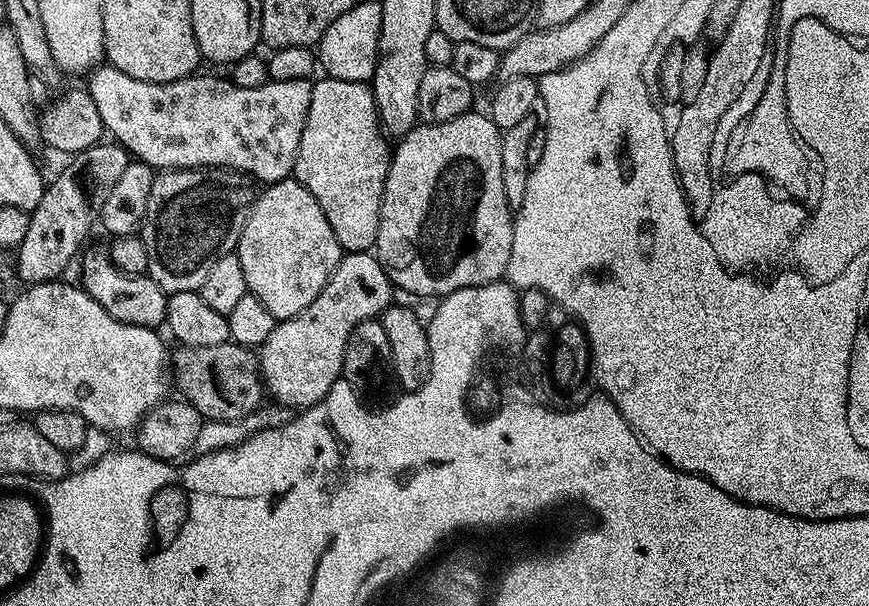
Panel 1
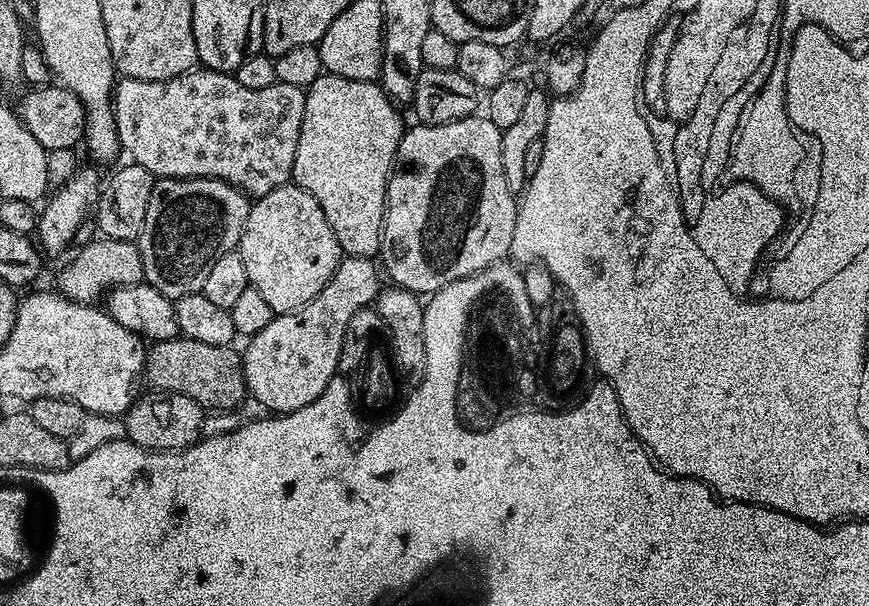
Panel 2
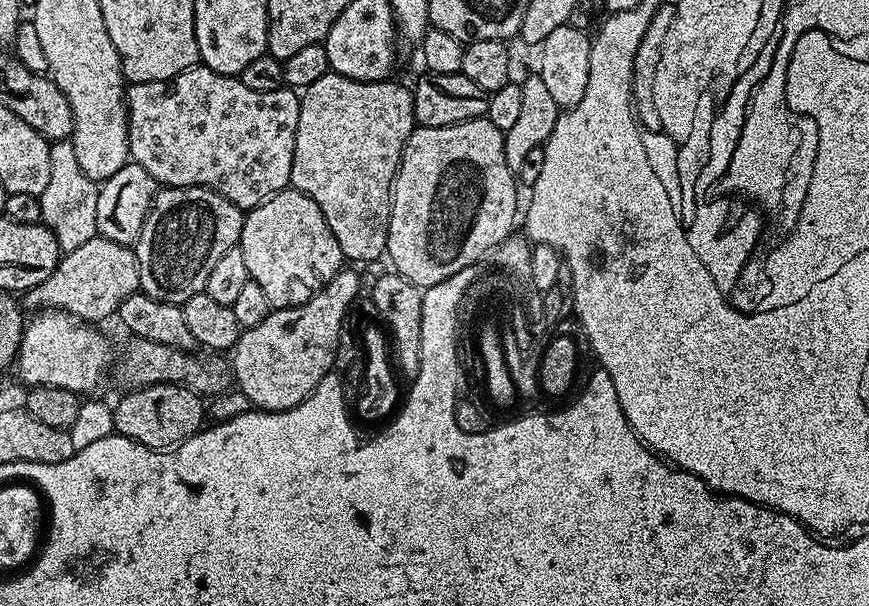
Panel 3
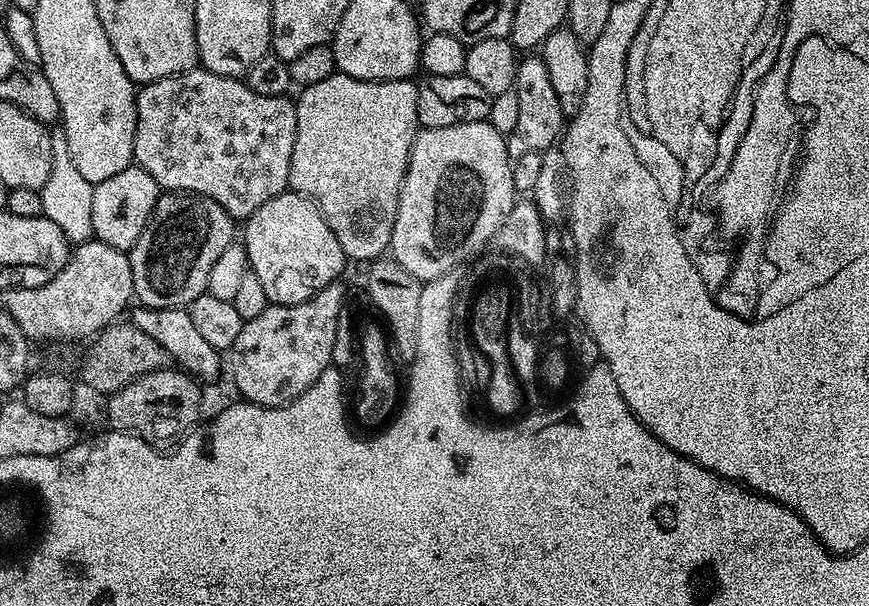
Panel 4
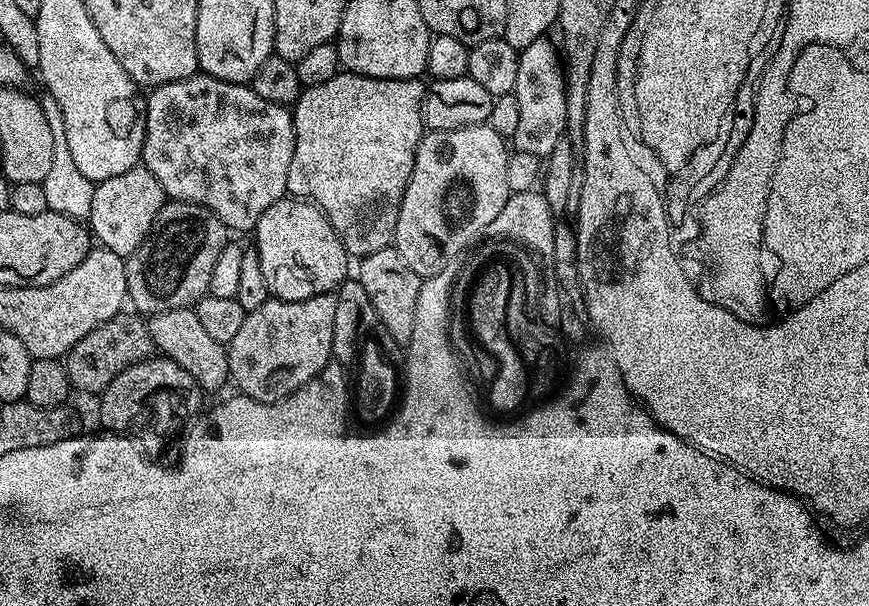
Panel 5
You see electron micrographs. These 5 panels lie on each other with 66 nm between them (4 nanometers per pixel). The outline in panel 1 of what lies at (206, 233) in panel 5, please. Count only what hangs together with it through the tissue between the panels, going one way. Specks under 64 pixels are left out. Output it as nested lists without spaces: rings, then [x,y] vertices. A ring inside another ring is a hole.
[[[169,168],[157,171],[154,186],[150,186],[150,202],[146,202],[146,218],[142,225],[148,255],[147,275],[169,294],[199,290],[214,262],[235,252],[236,243],[248,221],[248,213],[252,211],[258,195],[257,189],[252,187],[254,184],[249,177],[230,168]]]

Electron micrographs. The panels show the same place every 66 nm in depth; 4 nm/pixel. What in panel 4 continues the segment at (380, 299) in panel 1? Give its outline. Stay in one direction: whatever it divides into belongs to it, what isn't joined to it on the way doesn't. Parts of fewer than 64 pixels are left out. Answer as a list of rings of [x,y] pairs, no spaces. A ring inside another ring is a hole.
[[[343,283],[328,284],[306,302],[269,304],[258,318],[244,321],[242,334],[230,349],[232,380],[243,399],[263,408],[289,404],[314,383],[332,364],[338,314],[346,299]]]

